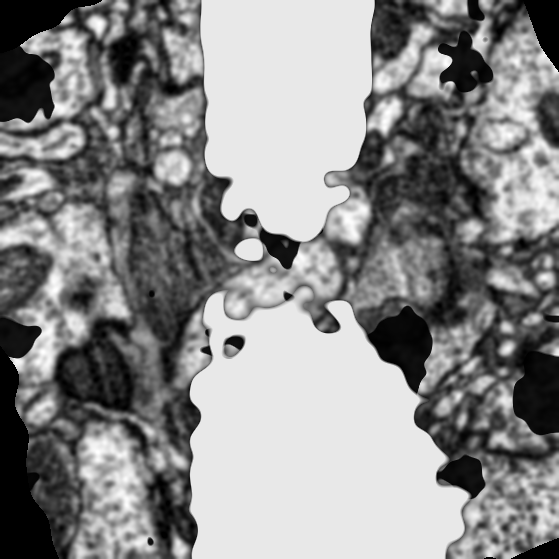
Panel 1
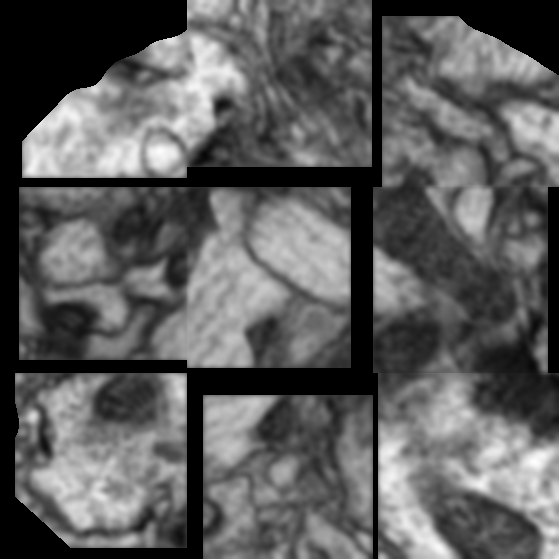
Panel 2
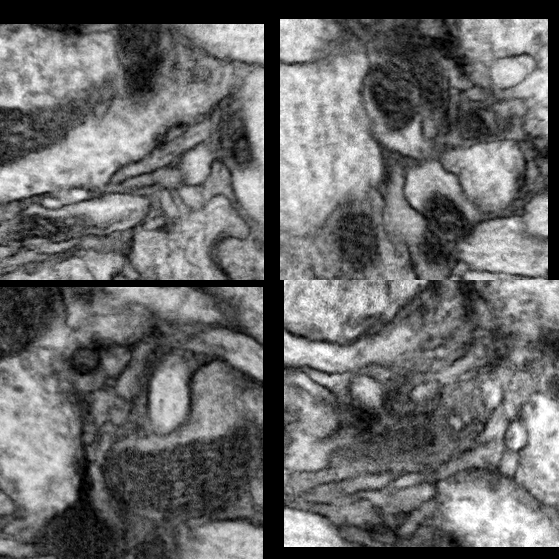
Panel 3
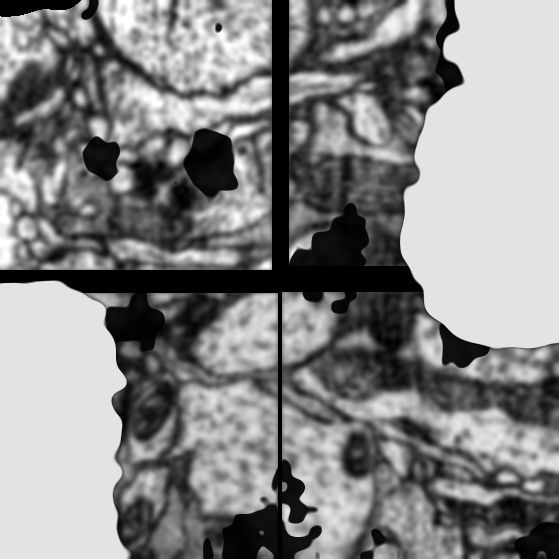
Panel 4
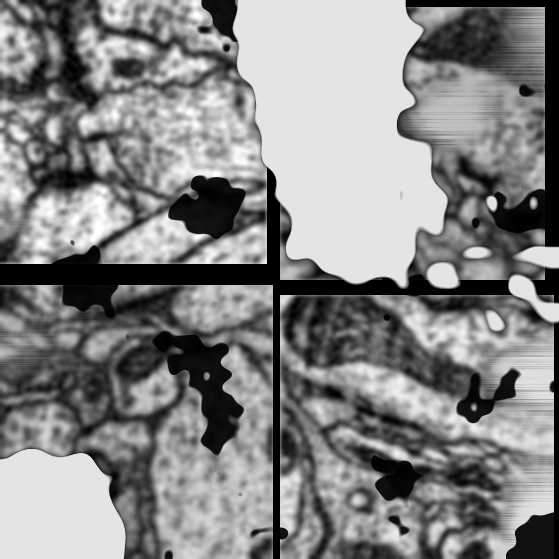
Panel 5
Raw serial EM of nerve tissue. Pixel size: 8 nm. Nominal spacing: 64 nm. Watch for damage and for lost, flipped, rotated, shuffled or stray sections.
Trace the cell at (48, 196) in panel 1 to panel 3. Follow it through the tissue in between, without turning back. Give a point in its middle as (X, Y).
(72, 196)

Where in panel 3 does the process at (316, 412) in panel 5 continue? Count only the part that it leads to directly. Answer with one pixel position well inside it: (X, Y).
(194, 165)

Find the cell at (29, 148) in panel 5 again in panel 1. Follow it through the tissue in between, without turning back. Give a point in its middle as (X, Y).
(547, 280)

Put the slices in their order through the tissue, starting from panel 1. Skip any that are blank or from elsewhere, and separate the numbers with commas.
1, 2, 3, 4, 5

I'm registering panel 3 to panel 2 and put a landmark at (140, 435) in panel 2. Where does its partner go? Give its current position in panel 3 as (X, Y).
(316, 254)

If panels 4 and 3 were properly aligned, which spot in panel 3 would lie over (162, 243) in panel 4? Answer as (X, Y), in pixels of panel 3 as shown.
(390, 464)

